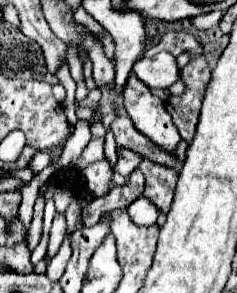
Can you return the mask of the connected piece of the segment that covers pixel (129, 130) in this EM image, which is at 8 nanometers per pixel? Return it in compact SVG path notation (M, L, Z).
M123 111L115 117L115 121L111 123L111 131L117 139L117 145L119 147L127 147L135 153L139 153L141 157L145 159L151 159L153 163L159 163L159 165L167 165L167 167L175 167L179 163L183 163L185 159L185 151L187 151L187 143L181 141L175 155L167 155L163 149L159 149L157 145L153 145L151 141L147 141L131 123L129 115Z

